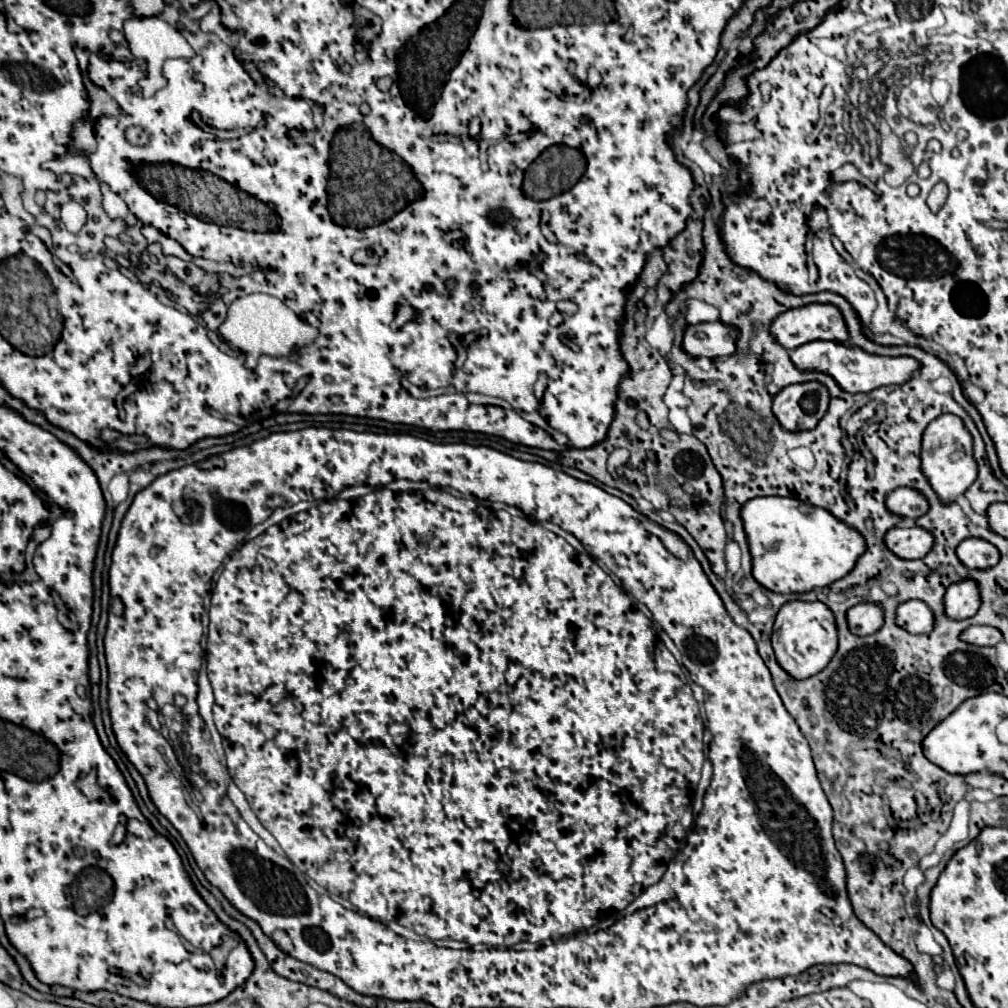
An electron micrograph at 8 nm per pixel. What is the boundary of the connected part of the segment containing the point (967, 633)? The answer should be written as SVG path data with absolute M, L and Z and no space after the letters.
M969 626L967 630L961 632L961 640L975 646L995 646L1003 640L1003 636L997 628L991 626Z

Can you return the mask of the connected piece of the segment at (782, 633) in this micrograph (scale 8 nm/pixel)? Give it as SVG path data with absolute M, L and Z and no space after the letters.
M787 602L777 612L771 646L777 664L795 680L805 680L821 672L837 650L837 628L831 610L823 602Z

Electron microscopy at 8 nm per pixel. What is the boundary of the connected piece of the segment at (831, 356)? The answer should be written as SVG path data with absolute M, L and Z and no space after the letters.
M813 340L809 344L803 344L801 348L795 348L791 352L791 360L795 368L801 368L801 372L825 372L831 376L837 386L843 392L871 392L881 386L893 386L893 384L903 384L907 382L917 370L919 362L907 356L901 358L889 358L889 356L875 356L867 354L857 346L851 346L849 342L825 342L825 340Z

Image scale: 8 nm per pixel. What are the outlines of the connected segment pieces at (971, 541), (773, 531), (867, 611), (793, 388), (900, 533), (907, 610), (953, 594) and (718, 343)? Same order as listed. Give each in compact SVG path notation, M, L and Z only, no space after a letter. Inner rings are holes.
M967 538L957 546L957 558L967 568L987 570L999 562L999 552L993 544L981 540L981 538Z
M781 496L751 498L741 506L741 520L749 540L749 552L751 552L751 564L753 564L751 574L763 588L777 594L809 592L817 586L829 586L831 582L847 576L853 570L857 558L865 552L865 540L857 530L837 520L827 510L805 504L795 498L791 500ZM771 544L775 544L775 550L769 550Z
M869 602L857 604L857 606L849 608L847 624L855 636L869 636L881 628L883 612L877 604L869 604Z
M819 382L791 384L773 398L773 414L787 432L815 428L827 406L829 394Z
M891 528L885 534L885 546L903 560L915 560L925 556L933 546L933 536L919 528Z
M907 600L897 606L895 624L911 634L923 634L933 630L933 612L921 600Z
M965 580L961 584L949 586L943 596L943 604L945 604L945 614L951 620L965 620L973 616L981 604L977 584L973 580Z
M703 322L685 328L681 346L693 358L697 356L721 358L721 356L731 356L735 352L735 342L737 342L737 330L721 322L711 322L711 324Z

